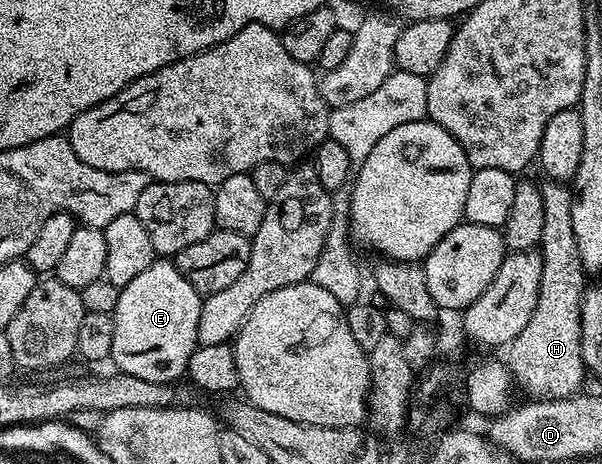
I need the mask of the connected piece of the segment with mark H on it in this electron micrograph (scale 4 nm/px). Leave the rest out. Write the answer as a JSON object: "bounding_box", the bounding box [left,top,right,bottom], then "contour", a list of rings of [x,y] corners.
{"bounding_box":[506,181,586,401],"contour":[[[544,181],[539,184],[542,193],[542,237],[538,248],[542,257],[542,277],[538,285],[538,305],[530,313],[530,321],[522,328],[522,333],[507,344],[506,366],[517,388],[524,387],[525,396],[536,401],[551,401],[569,398],[581,390],[586,376],[582,361],[582,296],[586,286],[586,276],[582,260],[578,257],[578,244],[574,238],[574,224],[570,217],[572,192],[563,182]]]}

